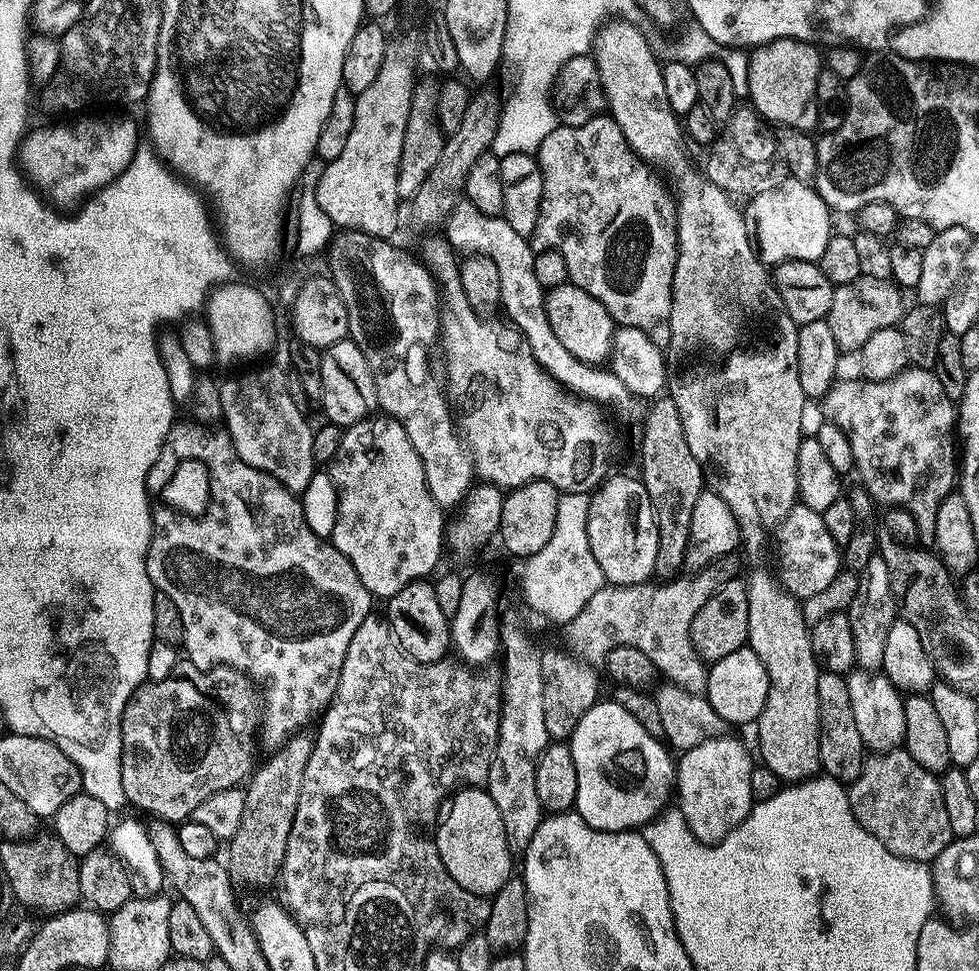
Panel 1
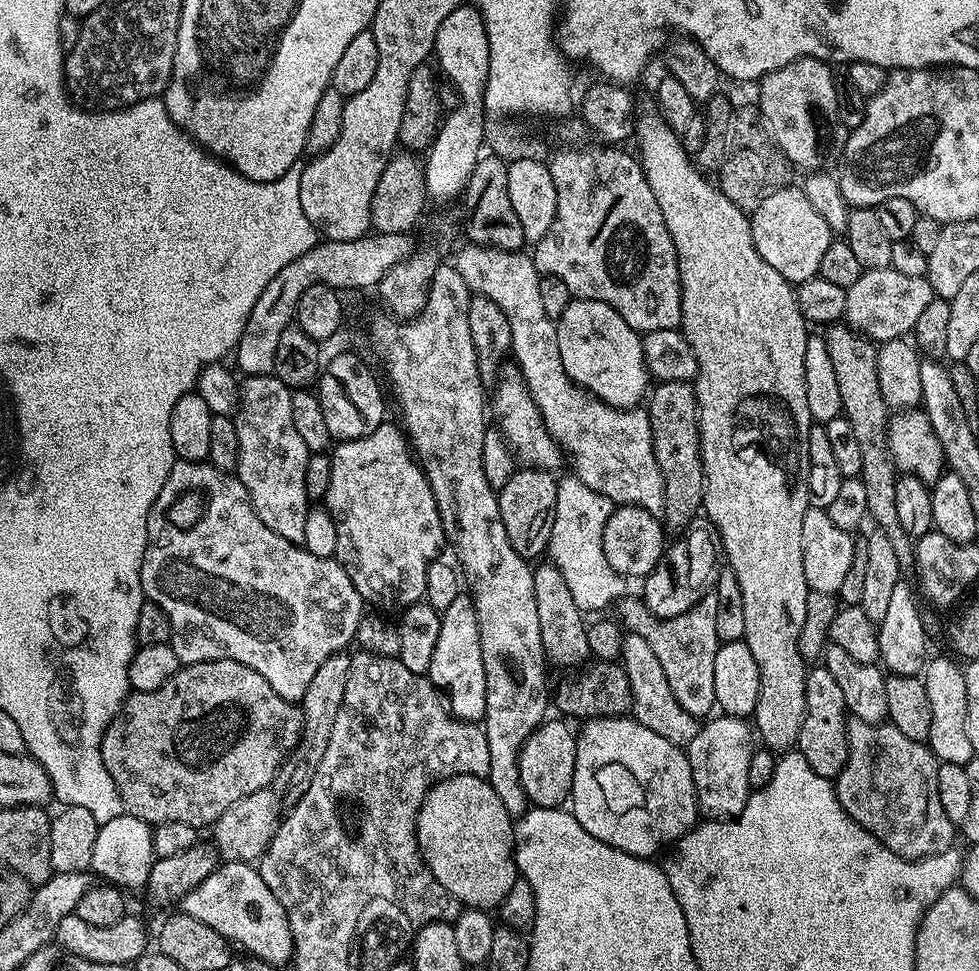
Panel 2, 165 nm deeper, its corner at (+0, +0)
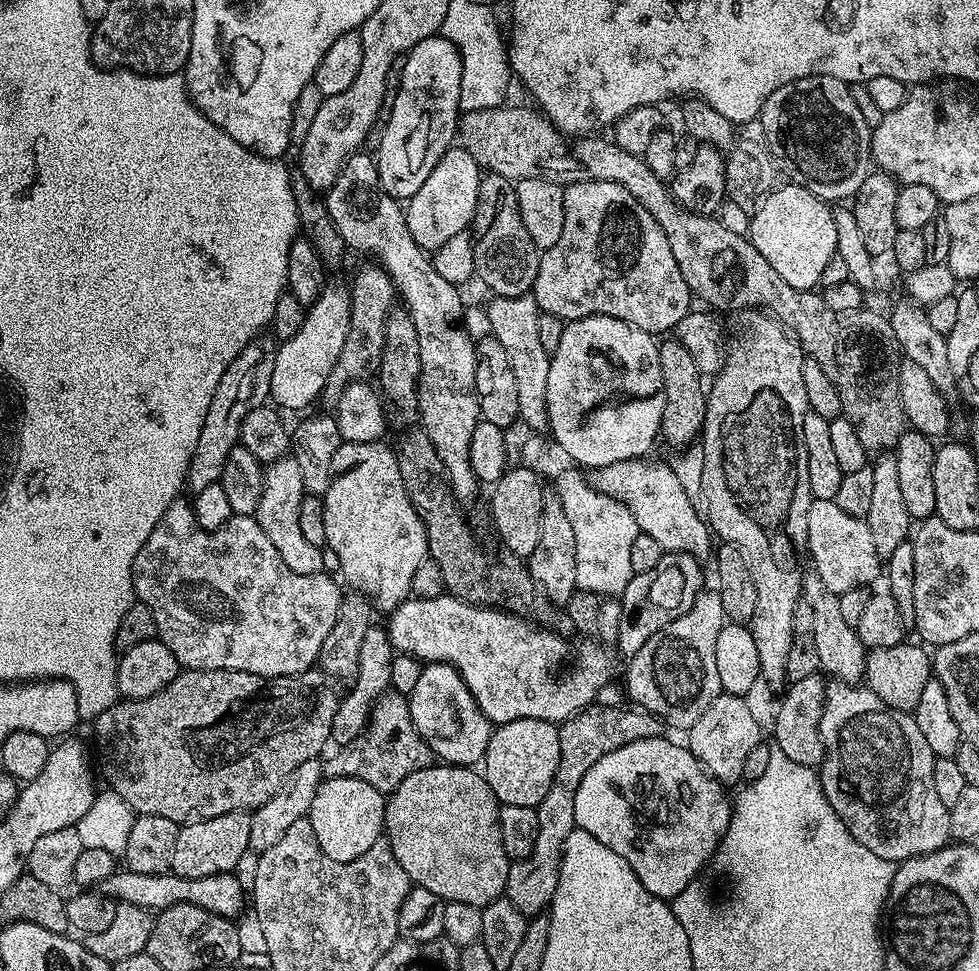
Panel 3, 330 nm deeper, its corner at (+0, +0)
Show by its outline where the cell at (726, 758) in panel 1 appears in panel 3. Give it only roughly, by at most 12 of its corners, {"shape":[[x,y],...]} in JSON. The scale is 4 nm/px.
{"shape":[[722,694],[686,747],[725,786],[762,743],[743,696]]}

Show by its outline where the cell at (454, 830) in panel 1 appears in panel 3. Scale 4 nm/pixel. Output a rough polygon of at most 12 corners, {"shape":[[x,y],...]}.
{"shape":[[436,762],[387,797],[415,887],[482,910],[504,896],[501,807]]}

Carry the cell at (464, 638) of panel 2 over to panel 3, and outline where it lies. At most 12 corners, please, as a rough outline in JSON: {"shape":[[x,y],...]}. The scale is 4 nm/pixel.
{"shape":[[425,663],[410,718],[437,761],[476,766],[494,725],[448,664]]}

